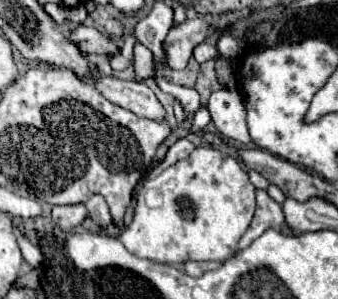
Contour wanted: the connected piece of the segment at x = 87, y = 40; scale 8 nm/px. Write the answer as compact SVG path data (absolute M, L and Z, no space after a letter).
M79 25L77 29L73 29L67 35L67 39L71 39L71 43L75 43L83 53L115 53L117 51L111 39L107 39L95 27L87 27L87 25Z

